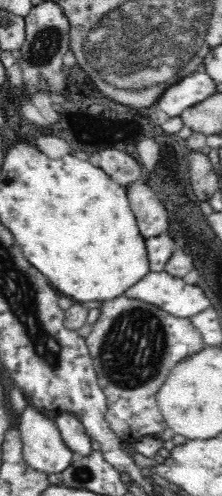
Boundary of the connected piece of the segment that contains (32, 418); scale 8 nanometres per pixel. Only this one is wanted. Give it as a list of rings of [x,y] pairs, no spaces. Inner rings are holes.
[[[28,403],[20,415],[20,425],[18,425],[22,437],[22,454],[26,462],[34,468],[47,474],[56,474],[64,472],[68,466],[72,466],[72,456],[75,452],[68,447],[66,441],[62,439],[60,429],[52,419],[46,419],[38,408]]]

